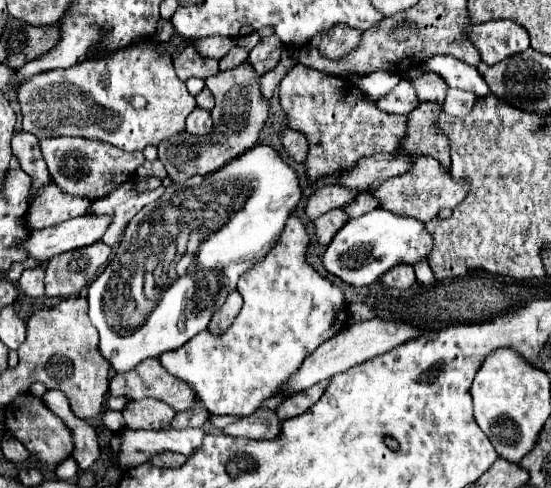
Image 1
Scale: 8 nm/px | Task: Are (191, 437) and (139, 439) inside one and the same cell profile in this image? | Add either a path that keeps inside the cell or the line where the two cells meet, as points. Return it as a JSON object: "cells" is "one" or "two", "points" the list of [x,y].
{"cells":"one","points":[[165,439]]}

